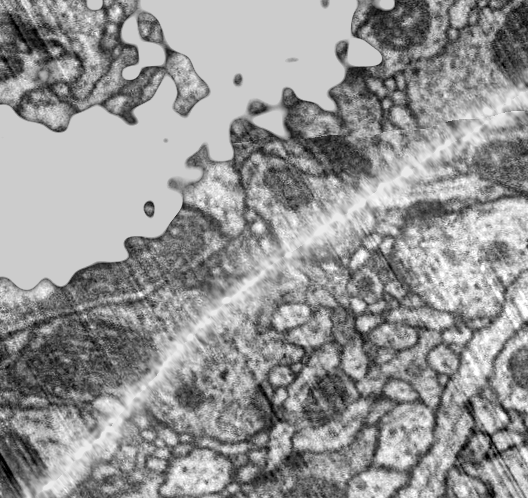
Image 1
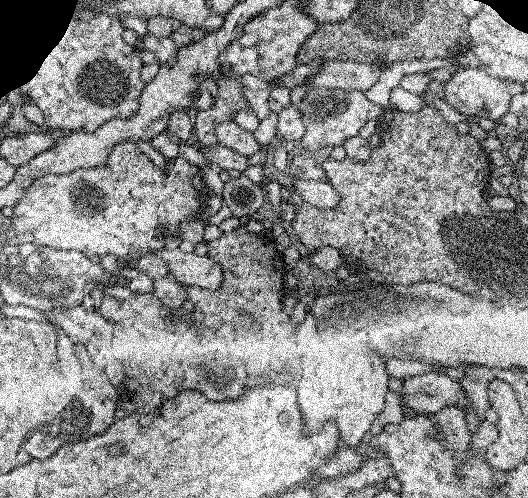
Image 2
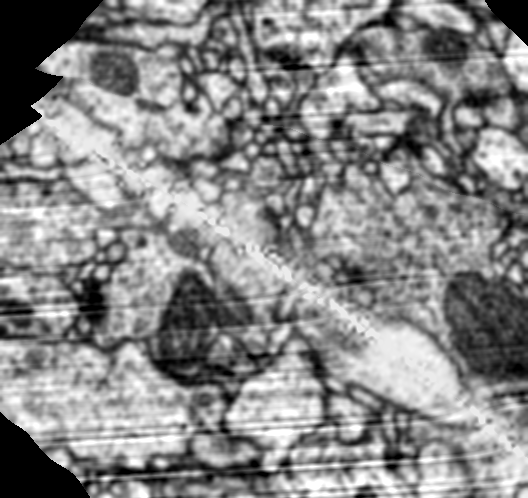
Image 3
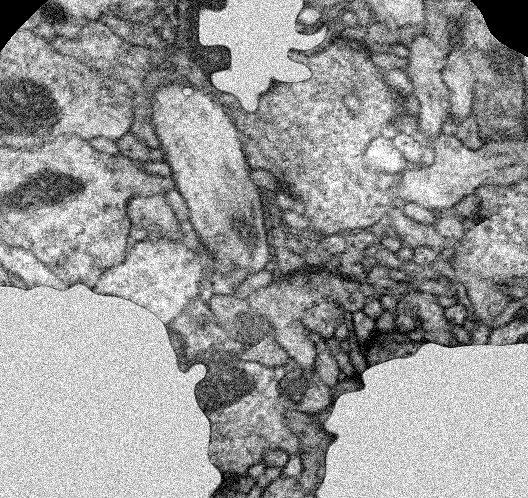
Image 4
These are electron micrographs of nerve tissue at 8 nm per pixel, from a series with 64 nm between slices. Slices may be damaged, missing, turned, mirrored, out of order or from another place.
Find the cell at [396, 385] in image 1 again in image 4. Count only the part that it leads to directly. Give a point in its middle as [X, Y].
[450, 226]

